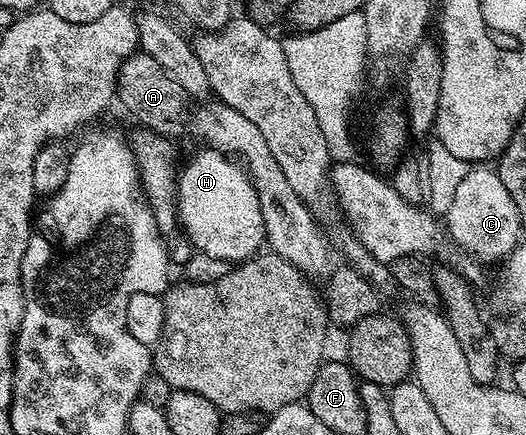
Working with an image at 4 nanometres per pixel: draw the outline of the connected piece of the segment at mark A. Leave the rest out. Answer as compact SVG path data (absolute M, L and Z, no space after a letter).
M137 51L124 58L116 76L116 97L124 104L125 111L140 124L137 126L151 133L177 139L189 128L189 114L184 114L184 108L190 104L189 98L182 87L178 87L178 83L174 83L174 79L170 79L170 75L166 75L166 71L162 71L162 67L148 53Z

